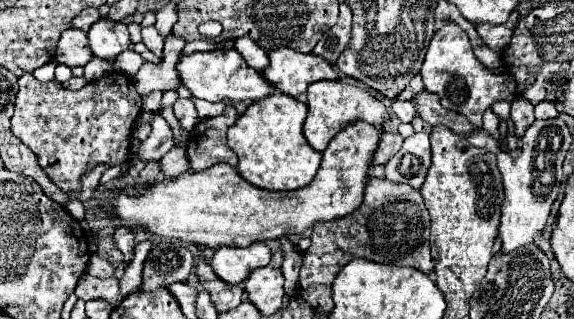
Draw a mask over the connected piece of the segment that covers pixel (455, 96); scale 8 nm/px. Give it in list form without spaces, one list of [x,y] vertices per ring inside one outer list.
[[[448,22],[430,40],[420,76],[424,80],[424,86],[428,92],[438,94],[442,106],[446,110],[454,110],[466,118],[470,118],[472,126],[482,128],[482,114],[486,108],[492,106],[496,100],[508,100],[516,96],[516,86],[510,74],[492,74],[484,64],[480,64],[472,52],[468,34],[456,24]]]

